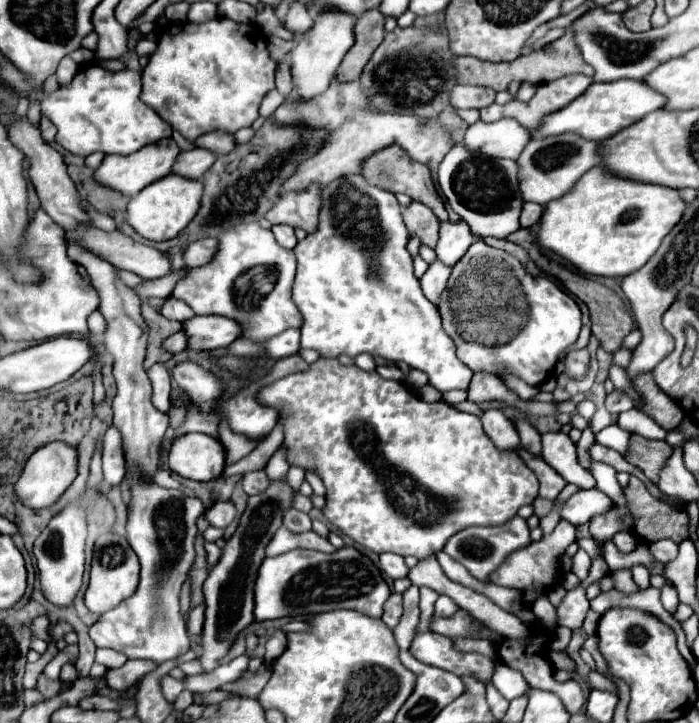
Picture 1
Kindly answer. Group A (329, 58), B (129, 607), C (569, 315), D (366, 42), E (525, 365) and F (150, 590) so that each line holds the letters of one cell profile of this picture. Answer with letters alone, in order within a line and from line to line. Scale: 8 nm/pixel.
A
B F
C E
D

